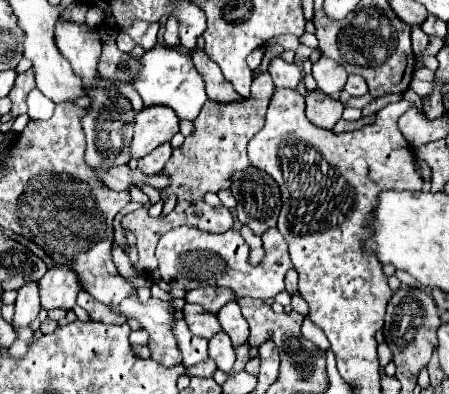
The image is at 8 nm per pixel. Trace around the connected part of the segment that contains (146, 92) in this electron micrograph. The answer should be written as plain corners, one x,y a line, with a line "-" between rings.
157,44
139,58
139,72
131,78
133,88
143,100
143,106
169,106
175,110
179,120
195,120
203,102
207,100
203,76
193,66
191,56
183,54
179,48

